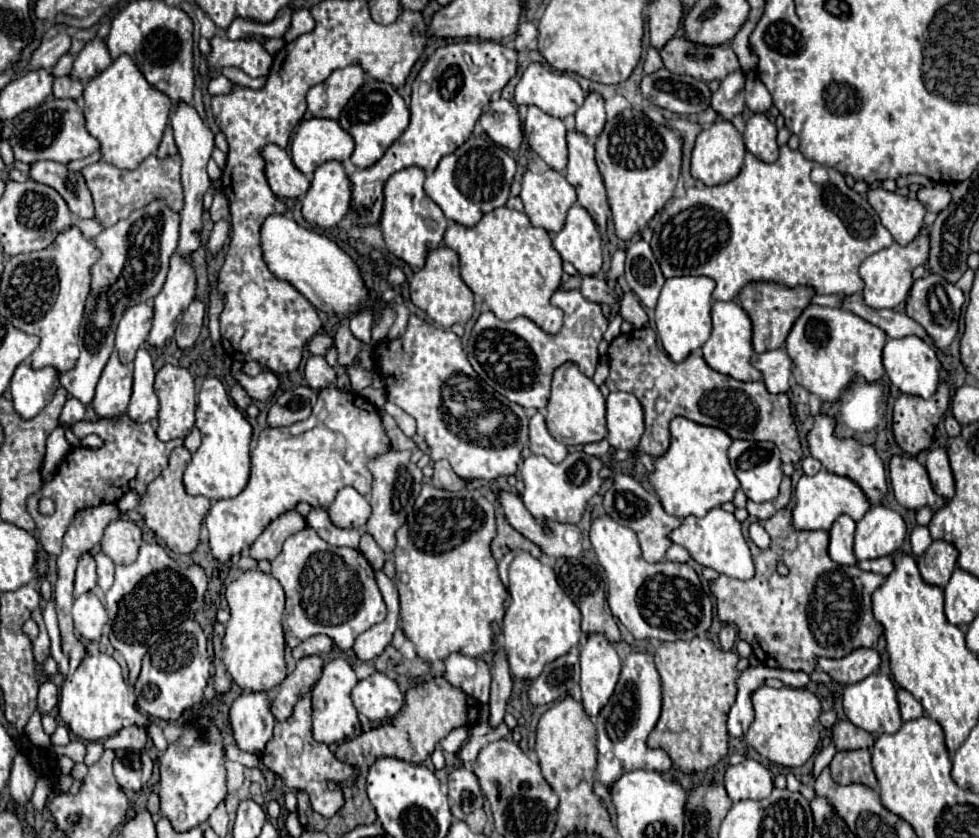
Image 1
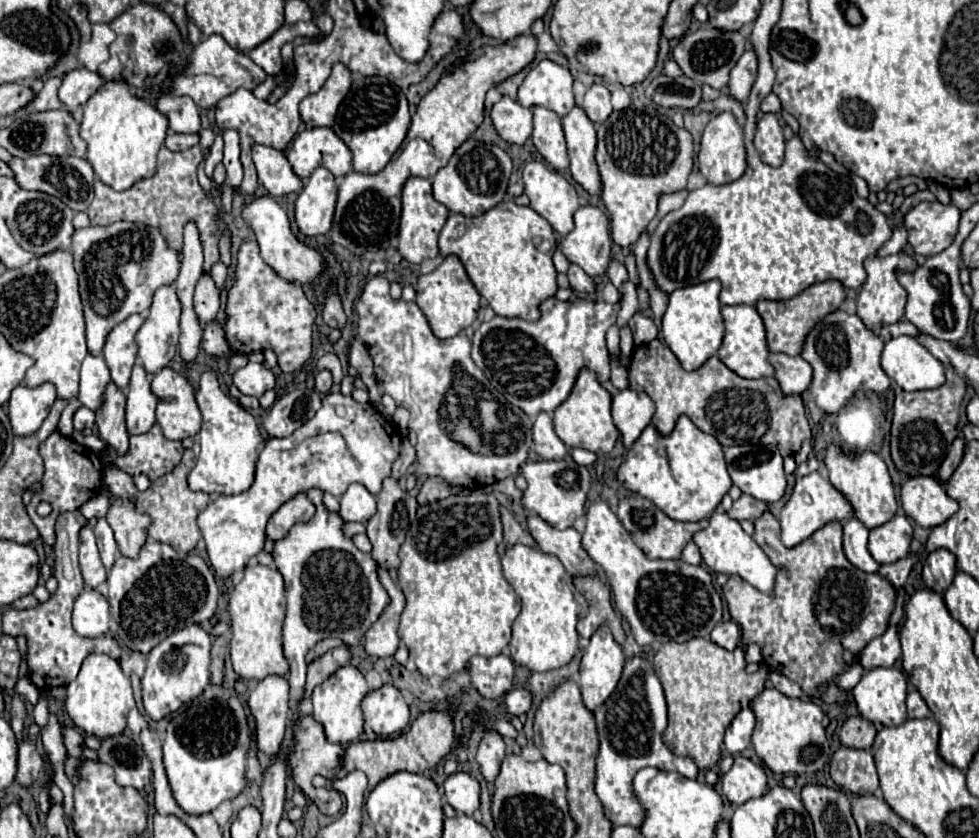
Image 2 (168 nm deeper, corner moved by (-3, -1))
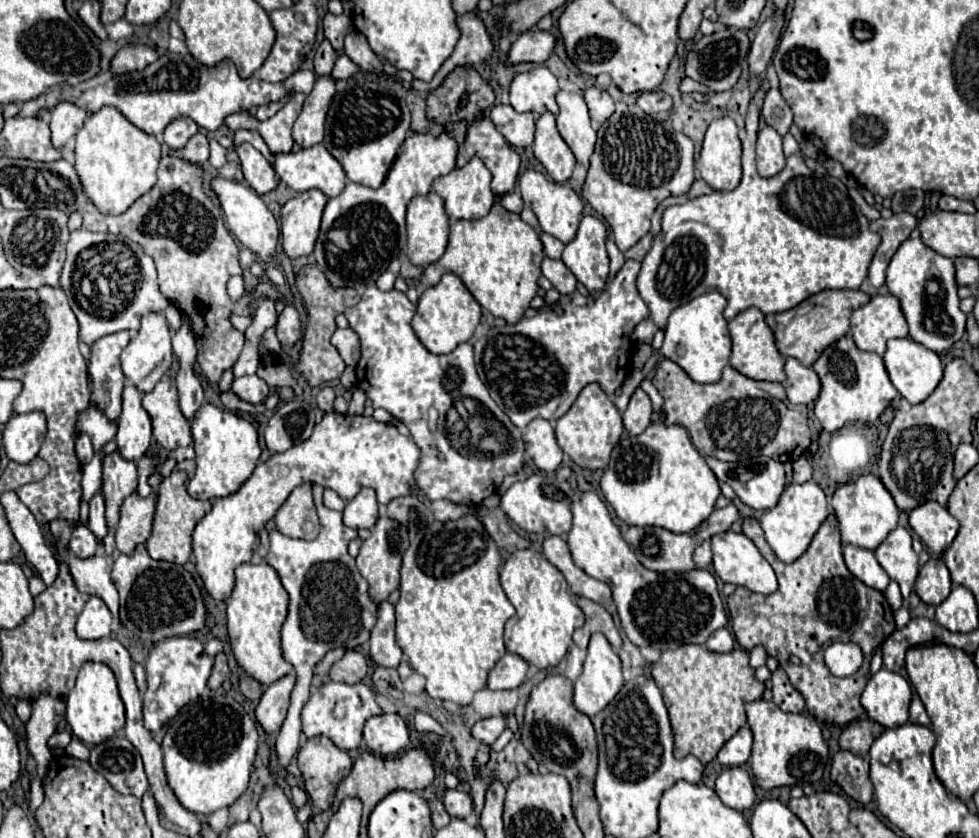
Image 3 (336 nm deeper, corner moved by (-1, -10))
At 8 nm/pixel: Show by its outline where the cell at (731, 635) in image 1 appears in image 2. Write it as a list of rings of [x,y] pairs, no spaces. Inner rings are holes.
[[[720,622],[712,630],[712,640],[726,650],[734,650],[738,646],[738,638],[740,638],[740,628],[736,622]]]

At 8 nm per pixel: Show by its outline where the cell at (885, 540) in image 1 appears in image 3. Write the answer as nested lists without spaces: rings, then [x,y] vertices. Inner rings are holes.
[[[896,527],[874,553],[882,569],[898,583],[906,601],[918,575],[918,553],[912,549],[912,535],[908,529]]]

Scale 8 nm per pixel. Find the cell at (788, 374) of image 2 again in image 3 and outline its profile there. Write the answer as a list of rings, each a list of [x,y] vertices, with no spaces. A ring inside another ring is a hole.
[[[786,359],[786,395],[790,403],[812,403],[820,395],[820,377],[812,367],[802,365],[798,359]]]

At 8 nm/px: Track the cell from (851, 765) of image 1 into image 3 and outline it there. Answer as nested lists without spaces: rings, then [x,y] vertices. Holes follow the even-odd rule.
[[[838,751],[832,757],[832,781],[836,781],[854,801],[870,803],[874,787],[868,777],[868,759],[858,757],[850,751]]]

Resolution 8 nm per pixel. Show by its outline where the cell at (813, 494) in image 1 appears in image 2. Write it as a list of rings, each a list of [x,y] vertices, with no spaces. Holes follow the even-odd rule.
[[[812,472],[808,476],[798,478],[794,492],[788,500],[788,504],[784,506],[784,510],[780,512],[780,526],[782,526],[782,542],[784,546],[792,548],[796,544],[800,544],[802,540],[810,538],[818,528],[822,528],[828,522],[846,522],[854,516],[854,508],[850,506],[850,502],[846,500],[846,496],[842,492],[838,492],[830,480],[826,476],[822,476],[820,472]]]

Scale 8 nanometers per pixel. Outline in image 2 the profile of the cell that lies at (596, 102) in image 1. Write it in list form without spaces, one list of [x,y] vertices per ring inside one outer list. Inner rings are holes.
[[[592,84],[588,88],[588,92],[586,92],[586,96],[584,96],[582,110],[586,112],[586,116],[590,118],[590,122],[602,124],[610,116],[610,112],[612,112],[608,88],[602,86],[602,84]]]

